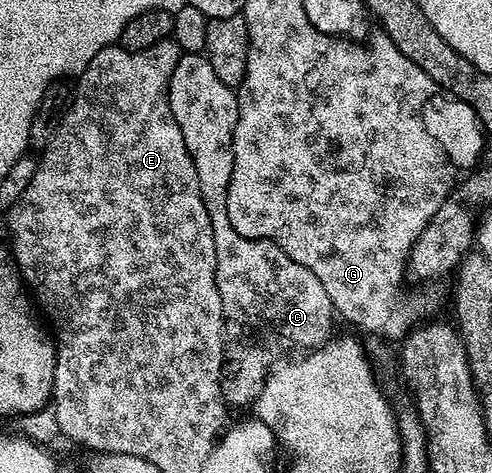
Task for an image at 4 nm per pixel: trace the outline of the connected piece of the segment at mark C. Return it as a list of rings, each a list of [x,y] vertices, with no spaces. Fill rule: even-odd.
[[[184,53],[179,57],[176,69],[170,78],[169,97],[172,117],[176,121],[176,125],[180,125],[180,133],[184,133],[184,145],[188,145],[188,153],[196,165],[196,177],[200,177],[200,193],[204,197],[204,209],[208,209],[208,217],[212,221],[212,237],[216,237],[216,289],[220,289],[220,305],[222,306],[222,320],[224,321],[222,352],[226,355],[226,361],[222,369],[222,396],[225,397],[227,404],[231,408],[244,406],[247,408],[250,404],[253,404],[259,393],[262,392],[264,381],[270,376],[271,371],[274,370],[279,361],[285,360],[291,353],[309,353],[317,349],[317,347],[322,347],[330,342],[332,338],[330,330],[333,329],[334,323],[336,324],[336,312],[328,293],[324,290],[324,285],[320,285],[320,277],[316,277],[316,273],[312,273],[312,269],[304,269],[304,265],[292,261],[292,257],[288,257],[288,253],[284,253],[284,249],[280,249],[272,241],[249,239],[240,233],[236,233],[236,229],[232,229],[232,221],[228,221],[226,198],[228,197],[228,185],[232,173],[232,161],[234,160],[232,157],[232,141],[234,140],[234,130],[238,120],[238,96],[235,88],[224,85],[224,81],[220,81],[220,77],[216,77],[209,58],[205,54]]]

